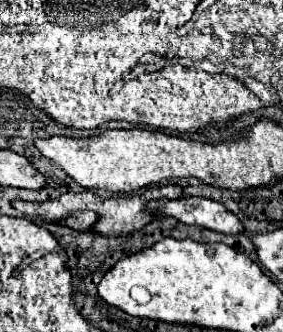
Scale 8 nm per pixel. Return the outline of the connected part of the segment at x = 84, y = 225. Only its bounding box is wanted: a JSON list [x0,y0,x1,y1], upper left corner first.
[59,211,99,231]

